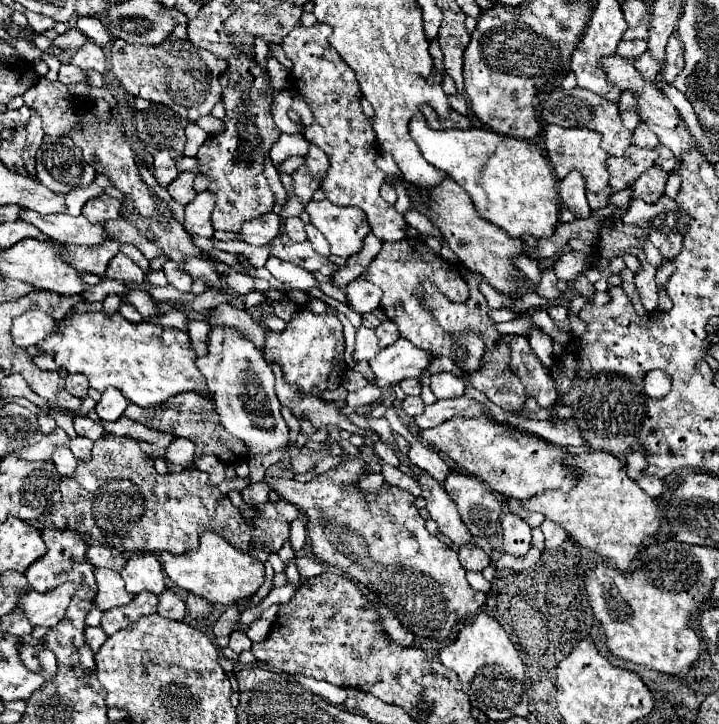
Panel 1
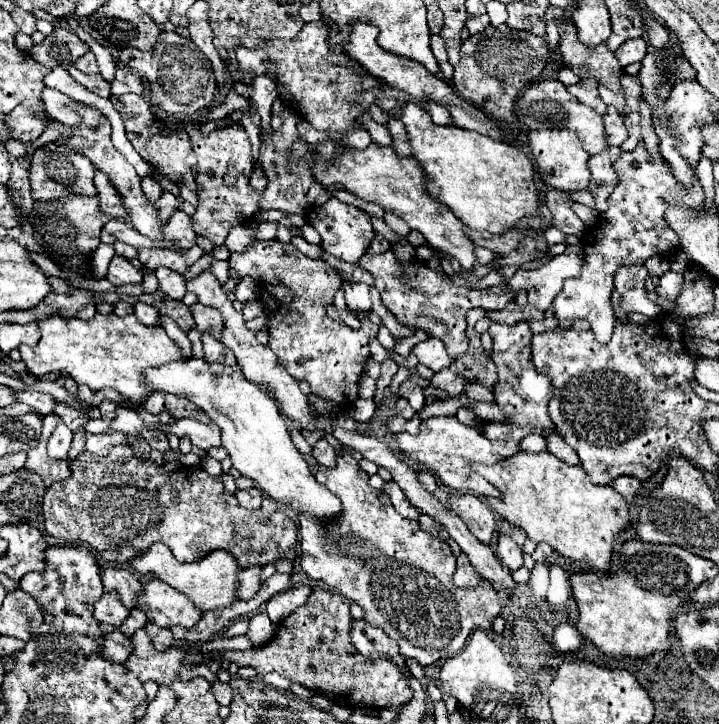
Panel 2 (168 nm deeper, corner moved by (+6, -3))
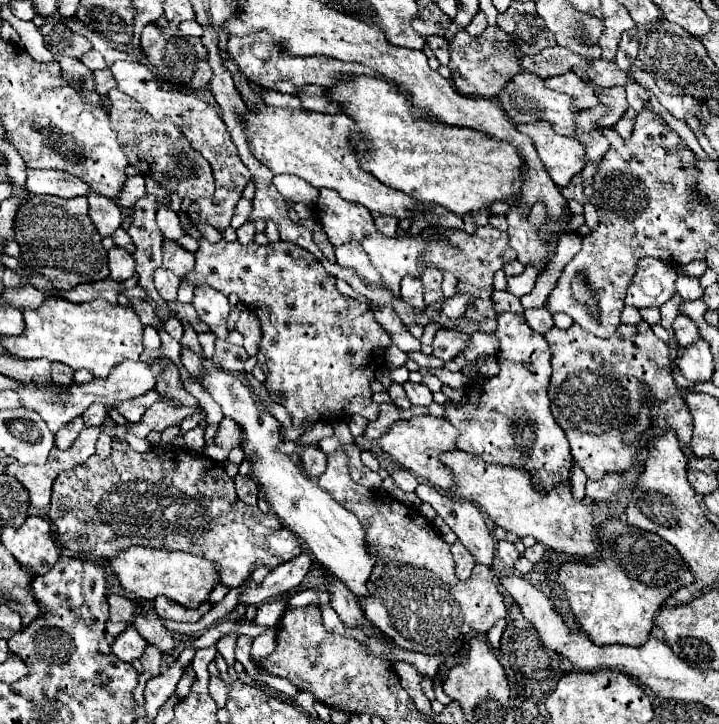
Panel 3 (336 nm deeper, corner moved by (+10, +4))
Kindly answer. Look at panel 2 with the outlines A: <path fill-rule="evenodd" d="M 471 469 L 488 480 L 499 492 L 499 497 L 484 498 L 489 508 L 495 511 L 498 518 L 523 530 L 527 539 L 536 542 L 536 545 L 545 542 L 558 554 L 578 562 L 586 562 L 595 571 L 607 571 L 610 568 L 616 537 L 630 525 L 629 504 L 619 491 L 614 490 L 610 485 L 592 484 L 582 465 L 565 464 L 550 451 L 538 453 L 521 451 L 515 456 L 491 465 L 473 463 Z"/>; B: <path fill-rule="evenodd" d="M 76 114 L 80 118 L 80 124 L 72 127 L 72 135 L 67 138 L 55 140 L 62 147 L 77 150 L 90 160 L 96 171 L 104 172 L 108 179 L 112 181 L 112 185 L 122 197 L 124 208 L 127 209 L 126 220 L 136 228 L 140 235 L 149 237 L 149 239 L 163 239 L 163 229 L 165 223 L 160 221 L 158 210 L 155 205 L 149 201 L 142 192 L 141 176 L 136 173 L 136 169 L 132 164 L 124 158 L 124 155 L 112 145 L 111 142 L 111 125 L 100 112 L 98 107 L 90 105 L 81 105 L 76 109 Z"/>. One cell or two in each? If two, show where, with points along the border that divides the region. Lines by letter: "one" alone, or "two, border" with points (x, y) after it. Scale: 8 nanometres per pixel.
A: one
B: one

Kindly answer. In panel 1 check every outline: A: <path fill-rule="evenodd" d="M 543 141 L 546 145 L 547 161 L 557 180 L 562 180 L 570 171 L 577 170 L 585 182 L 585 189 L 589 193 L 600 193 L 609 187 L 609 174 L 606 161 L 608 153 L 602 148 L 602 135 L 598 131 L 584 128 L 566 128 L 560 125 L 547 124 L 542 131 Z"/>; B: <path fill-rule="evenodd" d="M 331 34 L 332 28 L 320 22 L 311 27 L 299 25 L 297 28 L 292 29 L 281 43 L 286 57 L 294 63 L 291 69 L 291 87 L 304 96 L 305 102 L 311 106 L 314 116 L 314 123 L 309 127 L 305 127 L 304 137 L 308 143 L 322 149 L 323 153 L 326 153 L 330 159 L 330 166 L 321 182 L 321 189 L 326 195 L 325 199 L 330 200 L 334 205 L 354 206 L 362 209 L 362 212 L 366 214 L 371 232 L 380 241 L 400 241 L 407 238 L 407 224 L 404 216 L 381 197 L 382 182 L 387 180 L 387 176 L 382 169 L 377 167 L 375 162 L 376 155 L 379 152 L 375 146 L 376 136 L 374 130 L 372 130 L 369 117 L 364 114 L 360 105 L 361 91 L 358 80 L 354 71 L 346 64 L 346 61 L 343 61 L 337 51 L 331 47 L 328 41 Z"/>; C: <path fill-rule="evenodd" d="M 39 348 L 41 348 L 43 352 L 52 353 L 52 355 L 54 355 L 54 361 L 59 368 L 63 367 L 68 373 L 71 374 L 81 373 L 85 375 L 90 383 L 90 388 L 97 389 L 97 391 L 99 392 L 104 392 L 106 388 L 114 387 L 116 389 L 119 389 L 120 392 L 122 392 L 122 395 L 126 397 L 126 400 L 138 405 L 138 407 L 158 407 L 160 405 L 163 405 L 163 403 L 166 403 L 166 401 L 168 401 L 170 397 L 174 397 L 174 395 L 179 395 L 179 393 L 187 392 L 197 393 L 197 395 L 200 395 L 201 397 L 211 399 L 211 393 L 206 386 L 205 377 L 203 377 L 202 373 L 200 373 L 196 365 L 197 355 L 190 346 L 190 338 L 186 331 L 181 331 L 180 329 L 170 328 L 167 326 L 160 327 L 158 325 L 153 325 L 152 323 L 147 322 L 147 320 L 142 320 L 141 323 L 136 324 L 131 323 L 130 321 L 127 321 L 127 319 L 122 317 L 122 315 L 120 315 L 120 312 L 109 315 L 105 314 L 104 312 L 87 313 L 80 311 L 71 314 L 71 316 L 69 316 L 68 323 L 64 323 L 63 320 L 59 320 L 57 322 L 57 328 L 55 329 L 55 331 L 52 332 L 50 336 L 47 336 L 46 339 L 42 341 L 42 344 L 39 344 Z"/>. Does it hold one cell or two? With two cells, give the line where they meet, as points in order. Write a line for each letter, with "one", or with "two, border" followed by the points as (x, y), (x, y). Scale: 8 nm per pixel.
A: one
B: one
C: one

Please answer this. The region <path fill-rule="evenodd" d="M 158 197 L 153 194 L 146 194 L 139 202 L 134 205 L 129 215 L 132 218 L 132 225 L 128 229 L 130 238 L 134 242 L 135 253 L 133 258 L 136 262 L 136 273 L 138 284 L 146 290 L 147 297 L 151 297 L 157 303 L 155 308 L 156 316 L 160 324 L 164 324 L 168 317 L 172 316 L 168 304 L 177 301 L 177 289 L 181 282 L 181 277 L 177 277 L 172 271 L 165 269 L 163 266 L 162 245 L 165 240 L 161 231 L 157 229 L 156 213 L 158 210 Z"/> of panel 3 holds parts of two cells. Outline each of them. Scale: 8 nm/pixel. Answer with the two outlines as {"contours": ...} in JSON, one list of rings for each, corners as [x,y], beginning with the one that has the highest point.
{"contours":[[[[146,194],[144,198],[141,198],[139,202],[134,205],[134,208],[130,211],[129,215],[132,218],[132,225],[128,229],[130,238],[134,242],[135,253],[133,253],[133,258],[136,262],[136,273],[138,277],[138,284],[146,290],[147,297],[151,297],[154,302],[157,303],[157,308],[155,308],[156,316],[159,319],[160,324],[164,324],[168,317],[172,316],[168,304],[160,293],[157,292],[156,286],[154,286],[153,273],[155,269],[163,266],[163,252],[162,245],[165,240],[161,235],[161,231],[157,229],[156,224],[156,213],[158,210],[158,197],[153,194]]],[[[160,266],[158,269],[155,269],[153,280],[157,292],[160,293],[167,304],[177,301],[177,289],[181,282],[181,277],[177,277],[172,271]]]]}

